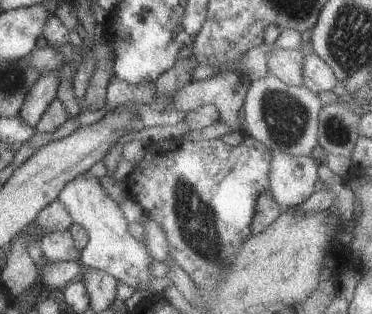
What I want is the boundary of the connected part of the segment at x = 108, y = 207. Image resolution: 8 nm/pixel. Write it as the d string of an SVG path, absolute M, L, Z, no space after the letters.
M82 173L73 178L62 191L61 199L70 209L73 222L88 231L88 244L81 250L80 261L88 268L100 269L119 280L144 292L153 277L150 264L154 261L146 244L133 237L129 231L129 223L123 218L123 212L100 183L96 175Z

